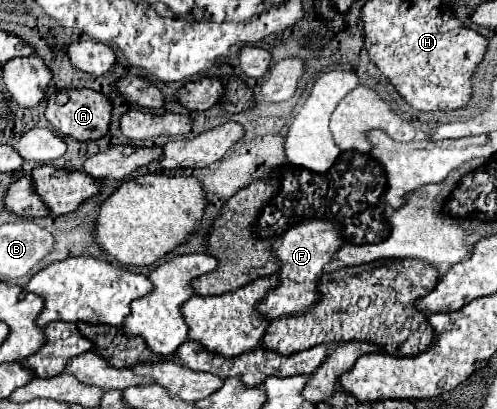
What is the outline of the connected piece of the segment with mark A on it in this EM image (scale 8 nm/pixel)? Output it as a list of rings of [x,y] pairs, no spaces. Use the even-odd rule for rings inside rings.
[[[57,89],[55,95],[51,95],[45,101],[45,119],[61,133],[79,141],[91,141],[101,139],[111,121],[111,101],[93,89]]]

